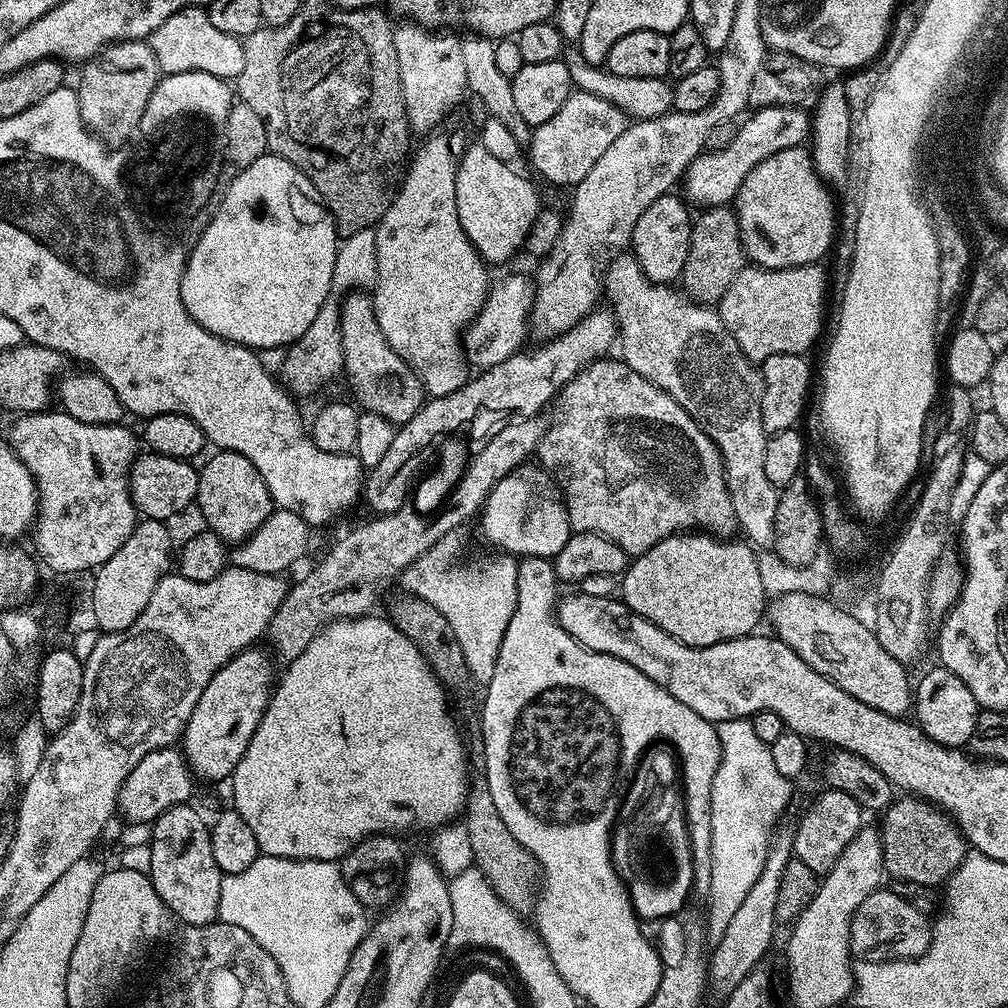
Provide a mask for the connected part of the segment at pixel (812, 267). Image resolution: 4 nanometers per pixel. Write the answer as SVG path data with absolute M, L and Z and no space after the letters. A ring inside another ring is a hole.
M819 263L806 264L799 268L762 268L759 266L746 266L738 274L738 278L734 278L734 282L730 282L730 286L726 290L726 294L721 296L718 301L718 311L721 317L724 319L724 325L730 330L730 334L734 334L734 338L738 342L738 346L743 352L748 355L749 361L763 362L766 358L770 358L770 354L794 354L799 352L801 354L807 353L807 348L811 346L816 340L816 335L819 334L820 328L822 332L822 322L820 326L820 315L825 315L826 306L824 310L824 291L829 291L830 288L830 276L820 269Z

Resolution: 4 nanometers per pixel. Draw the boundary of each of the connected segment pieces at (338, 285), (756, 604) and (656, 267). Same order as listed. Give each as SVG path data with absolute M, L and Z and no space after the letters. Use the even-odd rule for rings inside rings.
M367 228L358 230L358 234L350 234L339 241L336 249L336 261L334 262L334 278L332 279L332 291L324 299L324 304L318 310L314 322L306 330L306 334L301 336L298 346L287 349L288 357L284 363L282 371L282 384L293 397L312 396L332 375L338 373L344 367L344 351L342 350L342 330L340 329L340 306L342 297L353 290L364 290L376 282L376 230Z
M689 530L658 542L629 563L622 576L622 599L631 612L654 622L666 634L691 648L705 648L736 640L757 631L756 623L766 612L764 576L760 573L757 553L748 542L739 544L736 538L717 538L700 530Z
M659 196L657 200L650 202L642 218L638 218L630 241L631 255L640 263L644 275L651 283L661 286L671 285L671 280L679 281L683 277L686 258L690 254L694 216L693 213L688 213L689 205L677 196Z

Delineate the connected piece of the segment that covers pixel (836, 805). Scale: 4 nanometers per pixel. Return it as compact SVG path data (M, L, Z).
M828 788L804 812L804 817L797 822L792 832L792 851L795 859L806 862L810 870L818 878L822 878L842 858L842 850L850 844L854 834L865 823L865 813L858 802L850 798L850 794L842 794L842 790Z

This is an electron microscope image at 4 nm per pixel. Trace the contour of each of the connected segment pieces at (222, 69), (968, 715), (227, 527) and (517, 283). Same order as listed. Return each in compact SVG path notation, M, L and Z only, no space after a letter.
M193 6L178 10L170 18L152 31L150 37L152 56L158 62L161 73L171 74L174 72L205 72L214 74L220 80L231 81L242 74L244 65L244 46L241 37L226 34L226 30L218 30L214 22L210 22L207 11L203 7Z
M935 666L914 684L914 720L920 731L926 733L934 742L943 748L963 749L974 734L976 723L982 711L976 703L970 686L950 670Z
M213 451L213 456L199 469L200 481L194 501L195 507L200 507L200 516L205 520L207 531L218 534L225 544L235 546L243 544L252 536L269 515L274 505L272 496L268 493L262 474L241 452Z
M508 276L491 285L488 296L471 324L462 333L462 352L469 365L483 370L493 368L506 358L515 356L525 347L524 335L530 332L530 317L534 299L533 281L524 276Z

